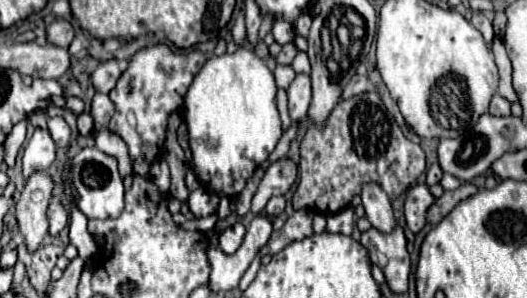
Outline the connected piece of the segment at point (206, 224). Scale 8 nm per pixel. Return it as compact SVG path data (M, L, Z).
M217 212L211 216L205 218L194 218L192 220L187 220L181 225L182 228L186 230L206 232L214 228L218 220Z

